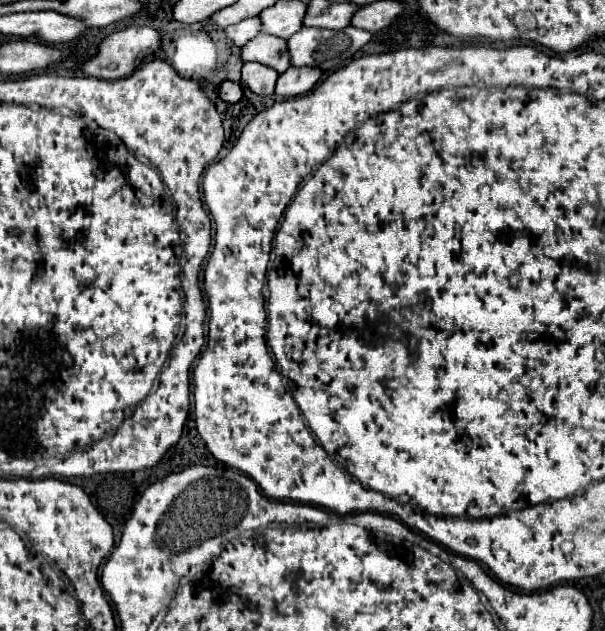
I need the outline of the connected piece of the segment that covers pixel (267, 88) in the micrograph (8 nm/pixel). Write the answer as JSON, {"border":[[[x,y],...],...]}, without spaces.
{"border":[[[246,62],[242,66],[242,84],[256,94],[274,94],[278,72],[260,62]]]}

